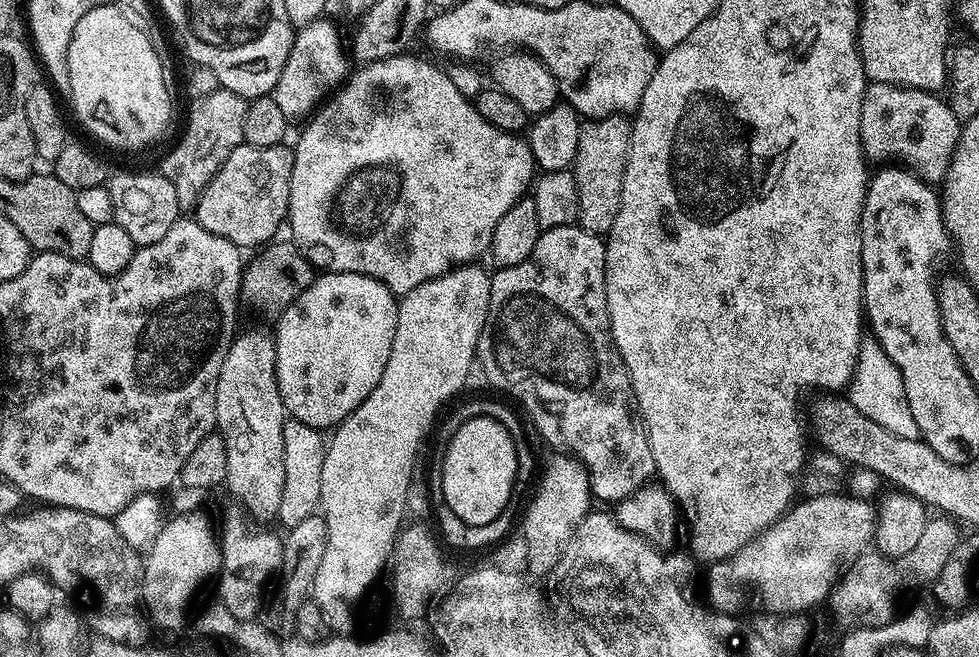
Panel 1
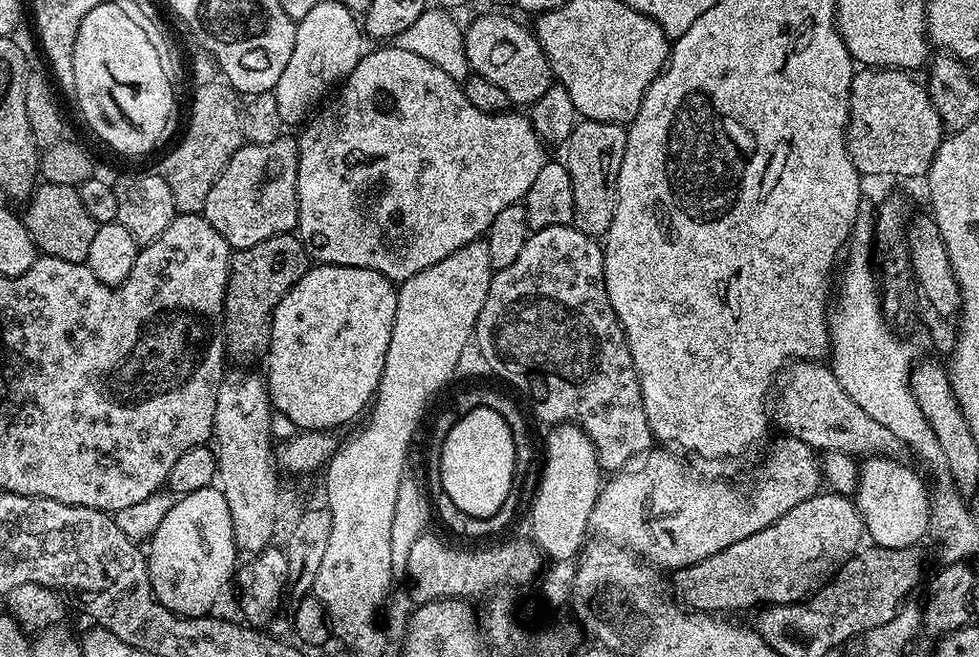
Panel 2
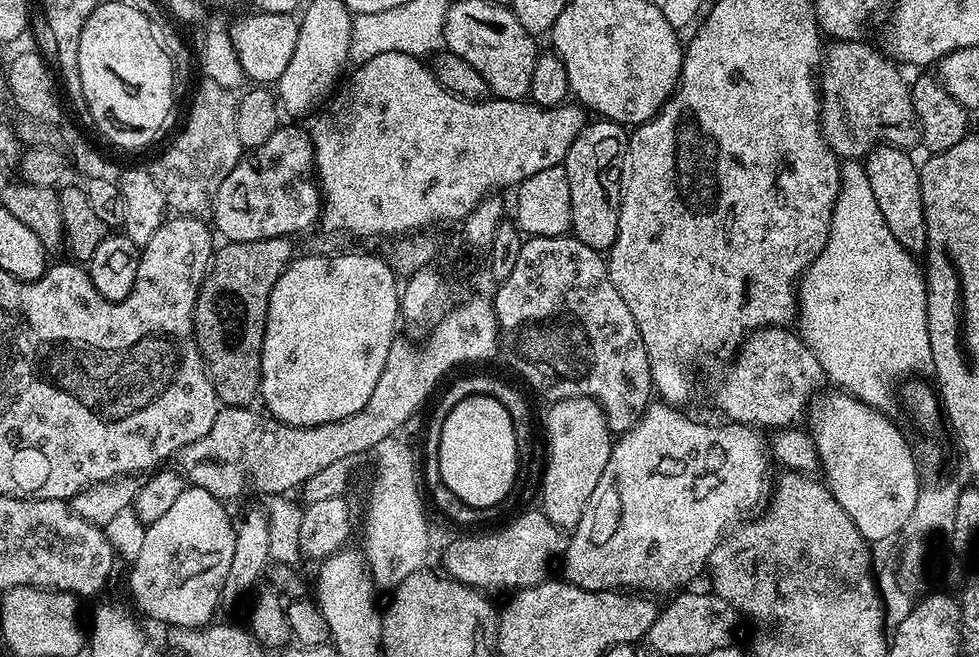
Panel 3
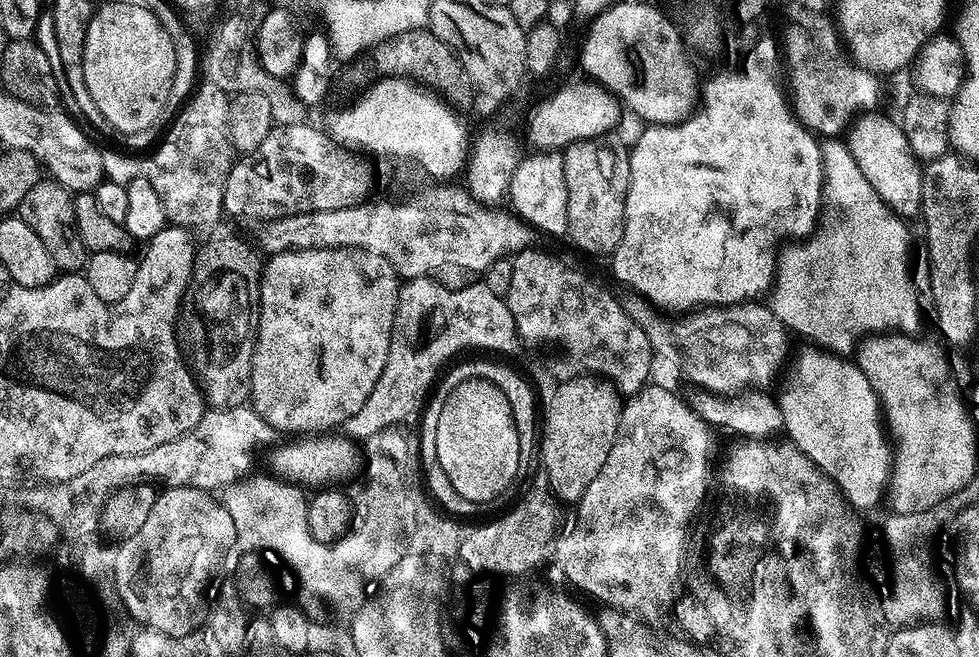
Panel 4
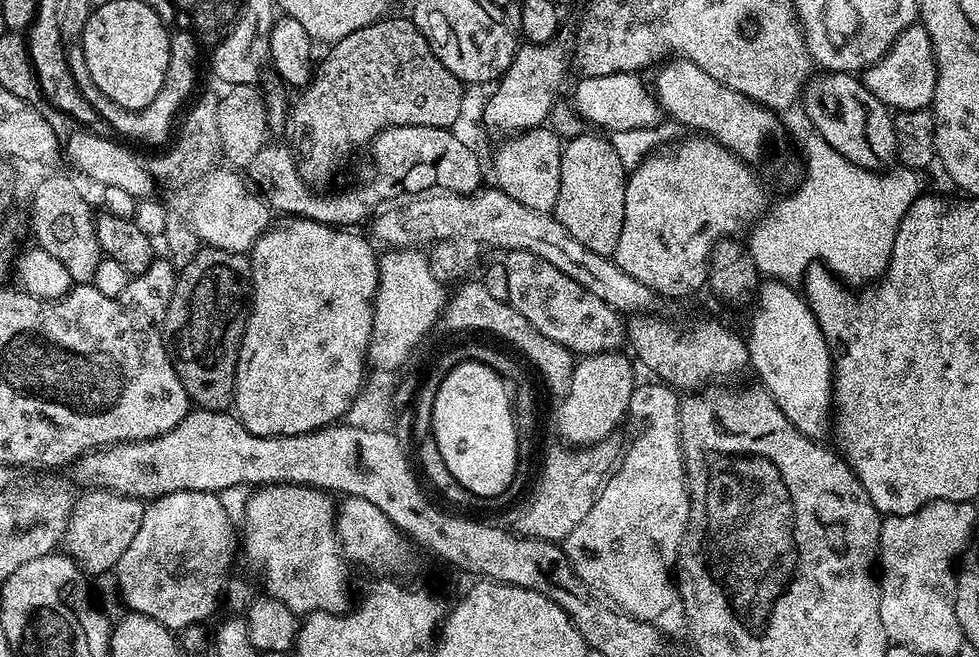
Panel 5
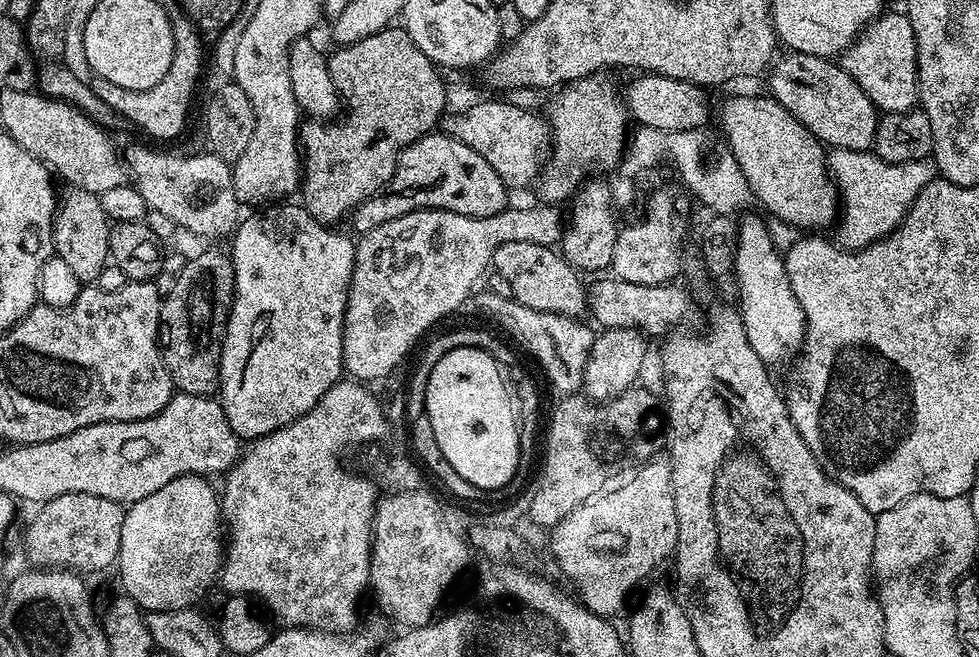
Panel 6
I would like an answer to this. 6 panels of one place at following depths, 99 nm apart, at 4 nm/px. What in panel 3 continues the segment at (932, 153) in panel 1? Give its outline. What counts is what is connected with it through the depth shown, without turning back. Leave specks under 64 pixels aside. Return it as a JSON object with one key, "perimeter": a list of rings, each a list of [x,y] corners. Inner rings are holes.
{"perimeter":[[[863,39],[829,43],[818,72],[820,130],[825,142],[844,160],[860,160],[877,146],[908,150],[918,140],[909,81],[904,81],[895,63],[864,43]]]}

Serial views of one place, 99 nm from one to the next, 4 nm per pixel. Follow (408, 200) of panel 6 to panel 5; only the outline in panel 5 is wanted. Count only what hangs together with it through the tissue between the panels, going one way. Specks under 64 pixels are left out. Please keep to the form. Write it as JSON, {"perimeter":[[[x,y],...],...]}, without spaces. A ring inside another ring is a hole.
{"perimeter":[[[413,124],[382,130],[370,145],[372,177],[353,188],[344,188],[341,192],[323,192],[305,182],[300,177],[295,155],[287,143],[266,143],[247,166],[246,176],[262,193],[268,207],[277,213],[289,217],[304,216],[314,222],[330,224],[333,228],[352,230],[360,226],[356,224],[363,220],[364,223],[371,221],[385,202],[395,201],[405,194],[443,190],[471,196],[481,191],[485,183],[484,168],[475,150],[466,141],[459,140],[454,133],[452,128]]]}

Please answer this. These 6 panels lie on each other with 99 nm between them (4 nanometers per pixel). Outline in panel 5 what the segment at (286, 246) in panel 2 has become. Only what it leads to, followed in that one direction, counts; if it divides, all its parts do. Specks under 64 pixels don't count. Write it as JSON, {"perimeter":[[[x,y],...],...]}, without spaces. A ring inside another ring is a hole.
{"perimeter":[[[204,246],[185,268],[179,269],[162,331],[168,357],[196,408],[223,412],[233,407],[238,350],[251,295],[252,268],[245,253]]]}

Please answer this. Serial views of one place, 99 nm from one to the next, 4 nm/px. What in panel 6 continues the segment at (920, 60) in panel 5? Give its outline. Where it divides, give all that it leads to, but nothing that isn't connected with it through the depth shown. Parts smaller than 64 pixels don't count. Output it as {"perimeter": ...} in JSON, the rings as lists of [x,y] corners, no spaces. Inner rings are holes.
{"perimeter":[[[903,11],[888,12],[876,17],[838,57],[841,68],[862,86],[866,98],[881,113],[911,112],[917,107],[920,87],[916,81],[916,39]]]}

